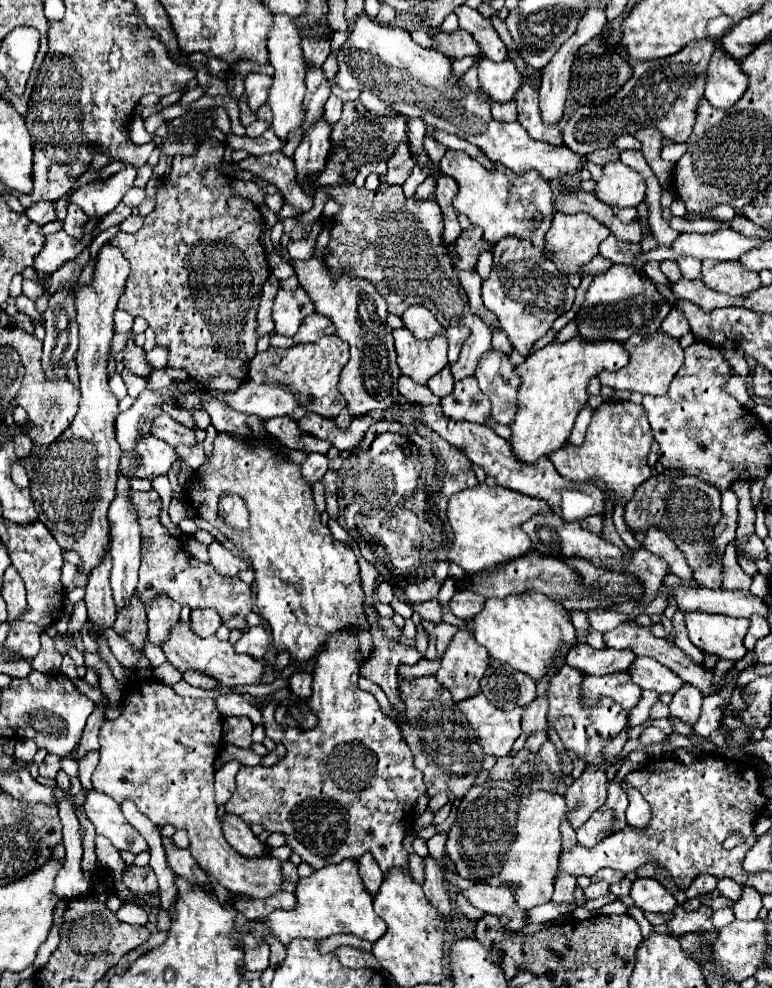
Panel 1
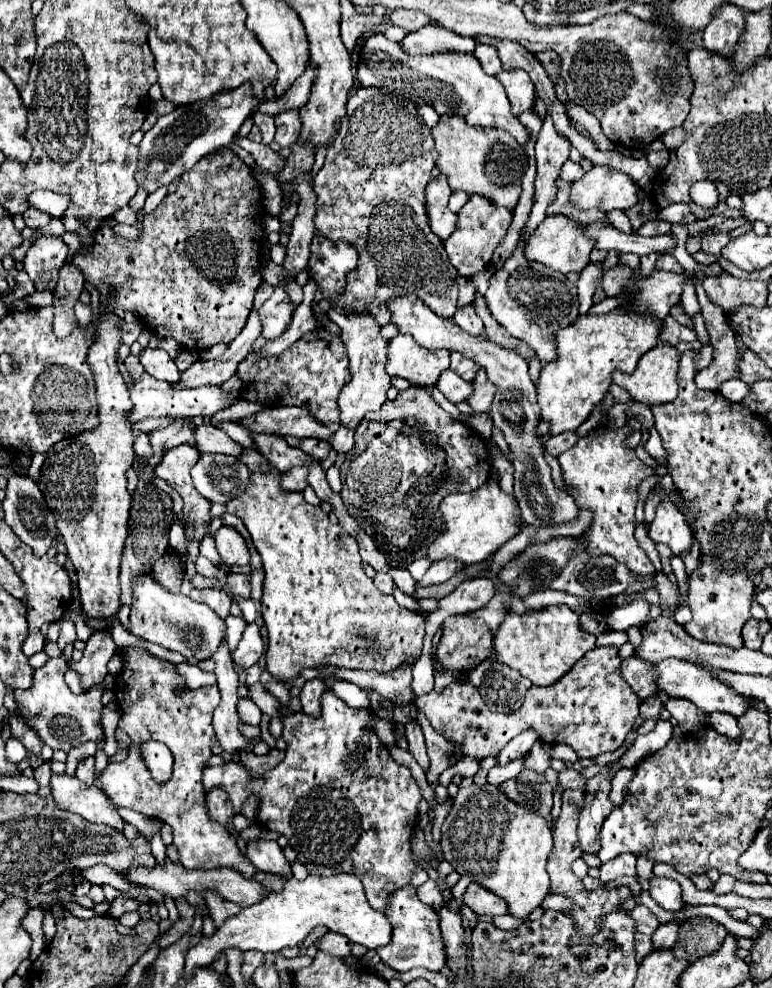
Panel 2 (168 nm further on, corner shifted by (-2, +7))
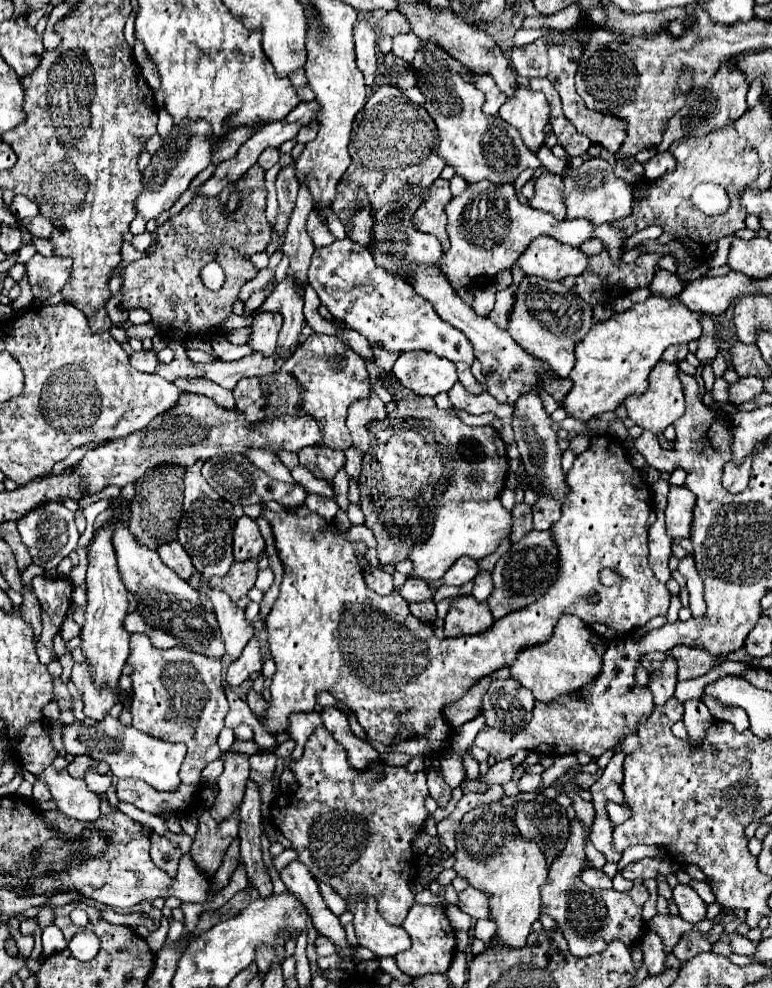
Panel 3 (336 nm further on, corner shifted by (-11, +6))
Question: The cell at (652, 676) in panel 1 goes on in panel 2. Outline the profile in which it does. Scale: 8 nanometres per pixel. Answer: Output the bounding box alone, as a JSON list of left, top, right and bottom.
[653,659,749,717]

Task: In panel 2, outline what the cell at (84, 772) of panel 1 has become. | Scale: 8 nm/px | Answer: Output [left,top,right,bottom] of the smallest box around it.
[77,757,95,785]

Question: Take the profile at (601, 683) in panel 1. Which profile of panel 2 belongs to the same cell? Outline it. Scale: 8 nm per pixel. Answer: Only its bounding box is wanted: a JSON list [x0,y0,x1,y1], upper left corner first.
[619,655,657,701]

